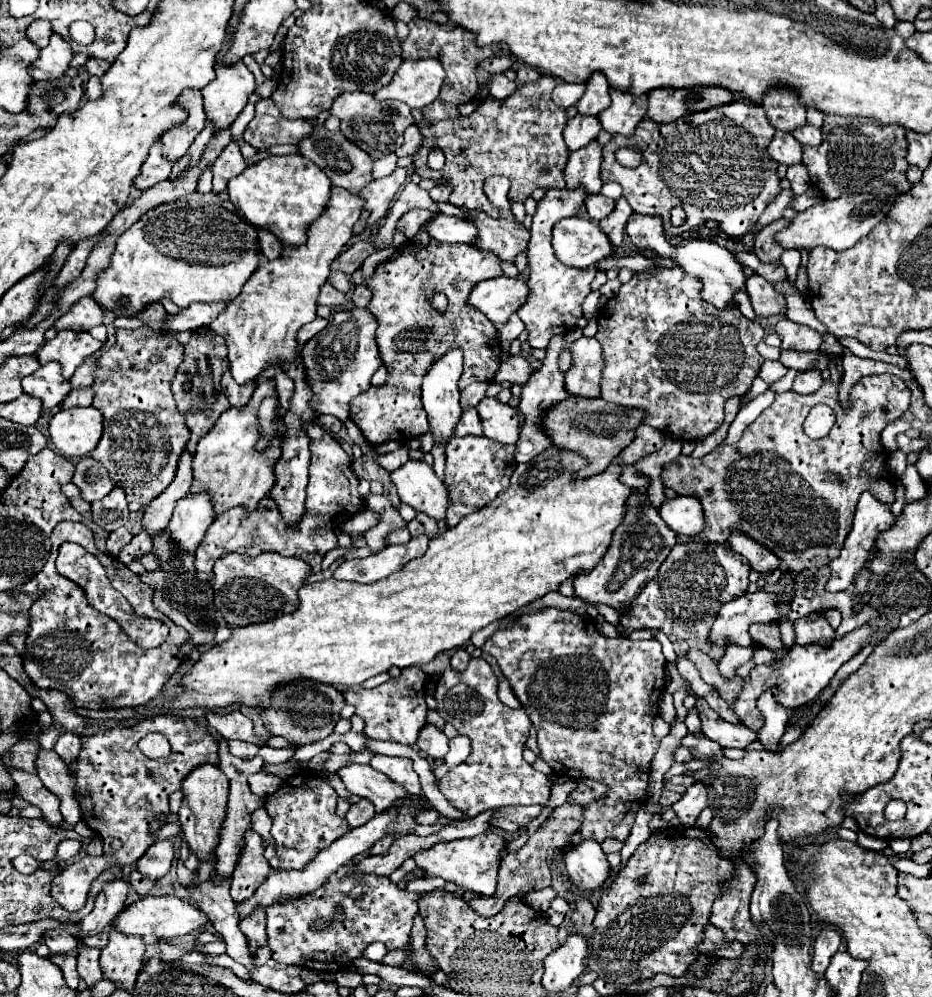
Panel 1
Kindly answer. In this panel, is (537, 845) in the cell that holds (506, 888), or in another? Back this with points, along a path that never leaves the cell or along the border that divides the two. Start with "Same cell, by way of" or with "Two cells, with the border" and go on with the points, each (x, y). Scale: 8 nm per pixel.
Same cell, by way of (526, 877)

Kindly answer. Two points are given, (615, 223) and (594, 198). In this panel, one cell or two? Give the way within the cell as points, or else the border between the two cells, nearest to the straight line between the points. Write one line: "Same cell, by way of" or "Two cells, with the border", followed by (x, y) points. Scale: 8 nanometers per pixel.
Two cells, with the border (598, 222), (601, 219), (603, 219), (603, 217), (606, 217), (609, 213), (611, 213), (615, 206), (615, 200)

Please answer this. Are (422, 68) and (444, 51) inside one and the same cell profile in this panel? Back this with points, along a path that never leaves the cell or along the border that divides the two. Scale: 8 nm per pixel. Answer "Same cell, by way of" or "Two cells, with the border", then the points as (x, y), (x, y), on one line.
Two cells, with the border (404, 60), (438, 59), (445, 70), (446, 77), (441, 96), (432, 105), (427, 105), (423, 110)

